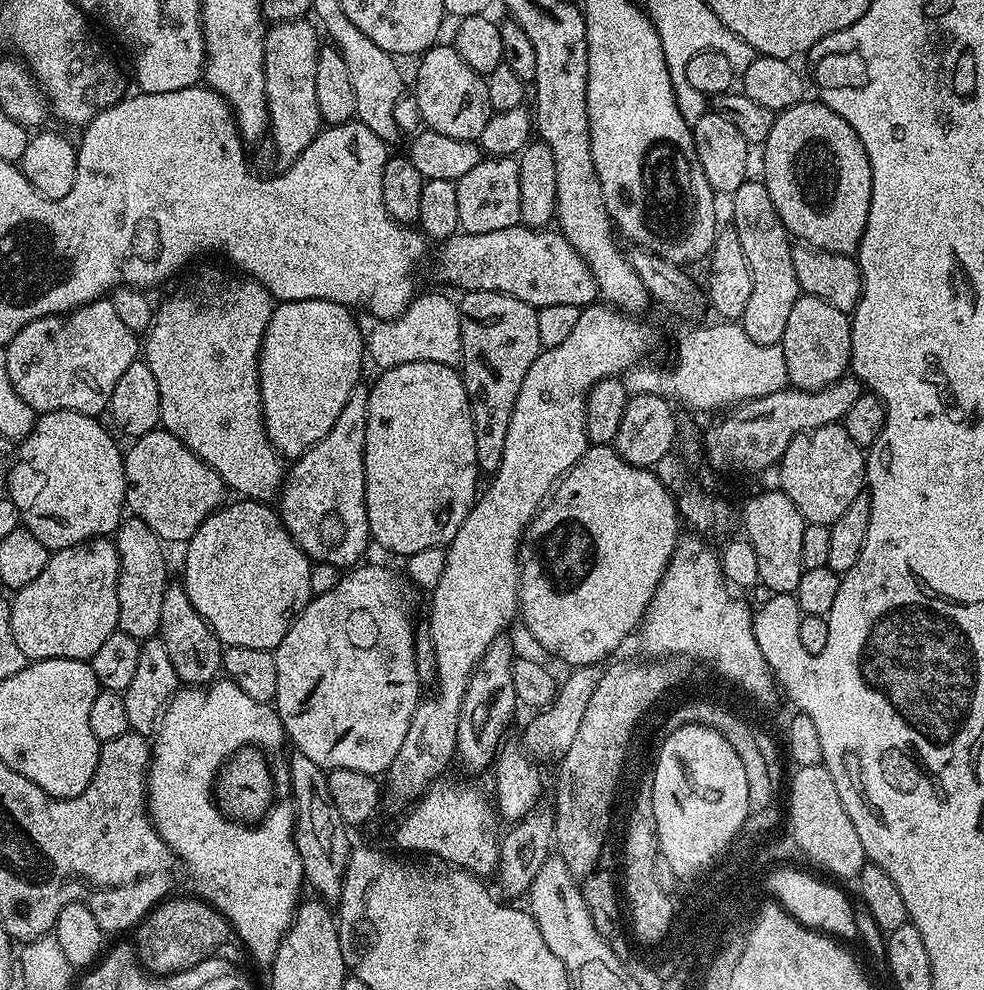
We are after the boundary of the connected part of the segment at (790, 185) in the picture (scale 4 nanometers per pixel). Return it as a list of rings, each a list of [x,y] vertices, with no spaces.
[[[805,98],[784,112],[776,113],[776,121],[764,139],[762,151],[762,179],[766,190],[770,190],[770,202],[774,202],[774,210],[778,210],[778,218],[782,218],[789,237],[827,252],[855,253],[859,249],[860,239],[866,230],[866,218],[870,214],[872,167],[850,122],[834,114],[834,110],[820,103],[819,99]]]

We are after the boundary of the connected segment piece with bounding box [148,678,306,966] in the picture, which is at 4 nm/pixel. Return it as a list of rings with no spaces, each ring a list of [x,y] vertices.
[[[217,678],[210,684],[203,686],[184,686],[181,687],[172,696],[172,701],[168,703],[168,707],[164,709],[160,717],[160,726],[154,733],[154,743],[152,744],[152,762],[148,766],[148,815],[152,817],[152,824],[158,830],[158,834],[168,847],[176,853],[177,861],[181,865],[188,867],[188,872],[192,875],[192,884],[195,895],[199,899],[206,901],[212,908],[217,908],[220,913],[228,920],[228,925],[232,927],[235,939],[241,940],[248,947],[248,952],[264,966],[271,965],[272,959],[278,954],[278,946],[282,942],[282,938],[288,932],[288,928],[296,919],[296,909],[301,903],[300,887],[305,887],[306,881],[304,871],[302,870],[302,858],[296,849],[296,806],[291,799],[277,799],[272,807],[263,816],[255,826],[249,826],[247,823],[237,822],[229,818],[221,811],[214,795],[216,780],[221,772],[221,768],[229,759],[241,748],[257,748],[267,754],[273,761],[285,759],[284,744],[286,748],[286,737],[284,727],[280,721],[280,715],[277,714],[272,704],[263,704],[262,702],[254,702],[254,698],[250,698],[250,694],[238,690],[238,686],[233,680],[227,678]]]

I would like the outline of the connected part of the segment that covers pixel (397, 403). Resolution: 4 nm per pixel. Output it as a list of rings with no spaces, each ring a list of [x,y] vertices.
[[[419,360],[418,362],[395,364],[392,368],[383,369],[379,375],[376,385],[368,388],[368,421],[366,422],[366,446],[364,447],[364,497],[366,498],[368,531],[371,539],[375,543],[377,540],[386,551],[397,552],[400,558],[406,558],[418,550],[444,548],[452,541],[454,534],[458,534],[462,522],[468,517],[473,504],[478,499],[476,479],[481,479],[482,473],[480,467],[476,465],[472,407],[464,389],[463,375],[453,365]]]

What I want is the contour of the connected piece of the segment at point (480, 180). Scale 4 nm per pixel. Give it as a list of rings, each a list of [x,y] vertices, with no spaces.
[[[488,156],[474,166],[474,170],[469,170],[462,174],[462,178],[456,181],[458,190],[458,222],[465,233],[485,234],[493,233],[494,230],[514,227],[521,223],[520,215],[522,214],[522,193],[518,180],[519,159],[516,156]]]

